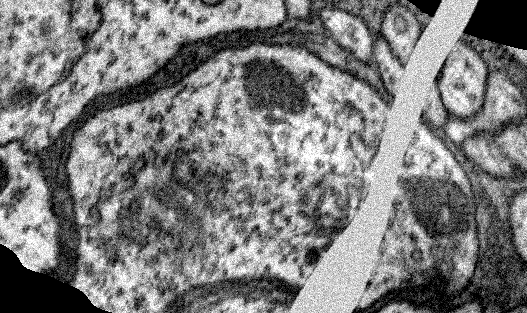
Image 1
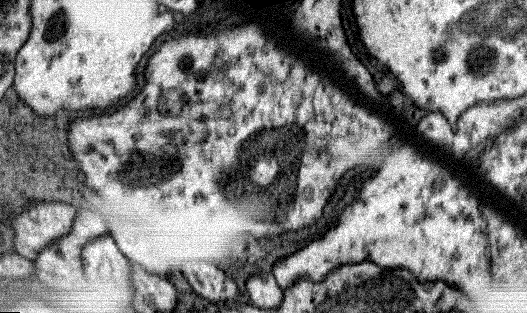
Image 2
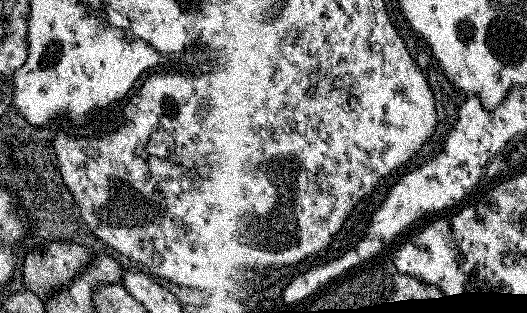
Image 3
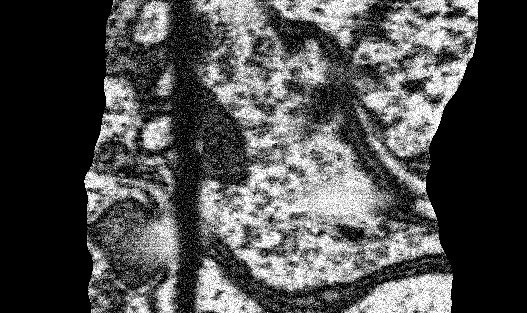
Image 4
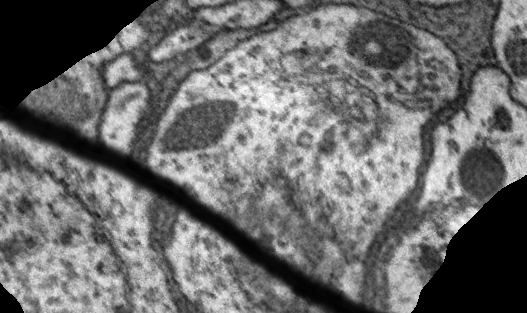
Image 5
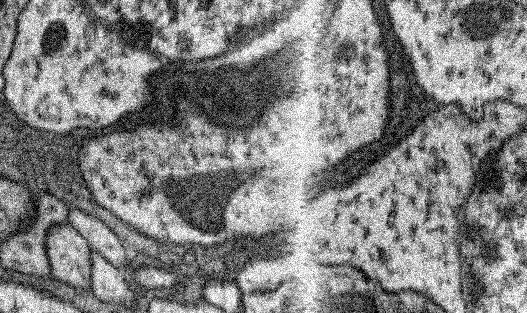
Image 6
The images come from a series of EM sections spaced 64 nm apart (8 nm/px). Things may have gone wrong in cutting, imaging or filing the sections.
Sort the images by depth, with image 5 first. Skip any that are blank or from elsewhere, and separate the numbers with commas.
5, 1, 3, 2, 4, 6

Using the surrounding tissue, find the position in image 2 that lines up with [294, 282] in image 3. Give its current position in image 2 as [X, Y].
[293, 264]

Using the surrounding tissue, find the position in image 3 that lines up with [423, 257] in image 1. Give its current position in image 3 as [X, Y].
[103, 140]

